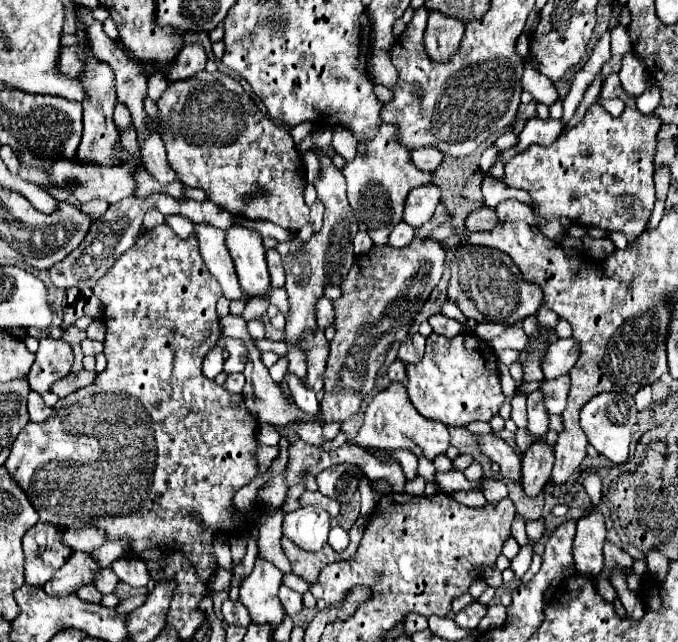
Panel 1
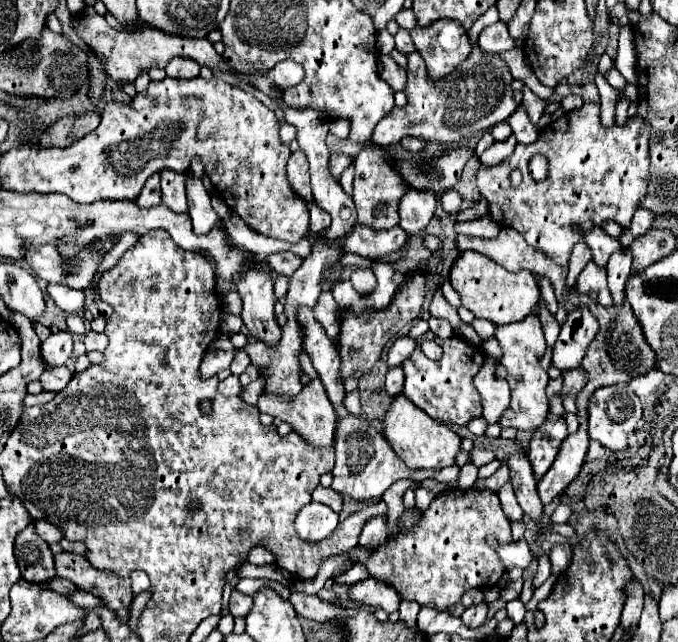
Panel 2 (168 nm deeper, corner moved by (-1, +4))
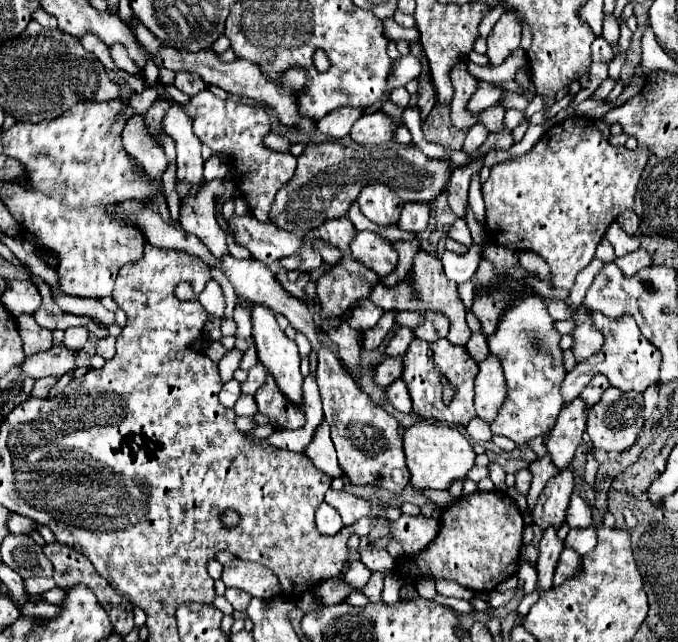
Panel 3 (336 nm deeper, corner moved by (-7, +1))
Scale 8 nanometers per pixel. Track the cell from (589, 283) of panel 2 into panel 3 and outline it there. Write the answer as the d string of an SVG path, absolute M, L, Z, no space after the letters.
M579 309L577 313L573 313L573 319L577 323L573 337L575 337L575 345L573 345L573 353L577 357L577 361L583 361L591 355L595 355L601 345L603 345L603 335L593 327L591 323L591 315L585 309Z

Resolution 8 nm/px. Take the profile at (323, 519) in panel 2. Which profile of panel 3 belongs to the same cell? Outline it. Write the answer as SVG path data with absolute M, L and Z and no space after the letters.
M321 503L317 507L315 525L323 535L337 535L343 529L343 521L339 519L339 513L329 503Z

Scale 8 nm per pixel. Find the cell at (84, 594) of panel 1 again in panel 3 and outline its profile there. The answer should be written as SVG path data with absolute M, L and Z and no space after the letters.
M27 577L27 579L23 579L23 583L25 583L29 595L41 595L55 587L55 581L51 577Z

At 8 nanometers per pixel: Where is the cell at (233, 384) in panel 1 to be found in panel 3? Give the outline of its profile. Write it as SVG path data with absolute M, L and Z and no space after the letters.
M231 379L231 381L227 381L227 383L223 385L223 389L221 389L221 393L219 393L219 401L221 401L221 405L225 405L225 407L233 407L235 401L239 399L239 395L241 395L239 381Z

